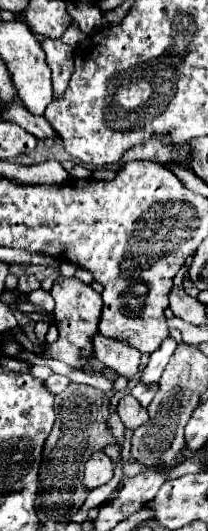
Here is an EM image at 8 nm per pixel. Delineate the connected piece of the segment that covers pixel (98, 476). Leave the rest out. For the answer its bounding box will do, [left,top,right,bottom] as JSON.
[84,450,114,490]

